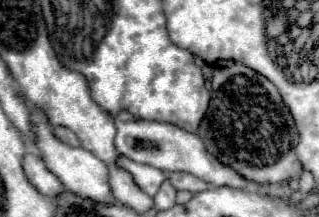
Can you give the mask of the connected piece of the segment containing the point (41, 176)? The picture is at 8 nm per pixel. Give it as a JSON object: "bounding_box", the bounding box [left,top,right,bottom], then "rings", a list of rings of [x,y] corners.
{"bounding_box":[24,154,62,198],"rings":[[[26,154],[24,172],[26,172],[26,178],[30,180],[30,184],[34,184],[34,188],[38,188],[38,192],[42,192],[44,196],[54,198],[56,194],[62,192],[62,182],[46,168],[46,164],[42,164],[40,156]]]}

